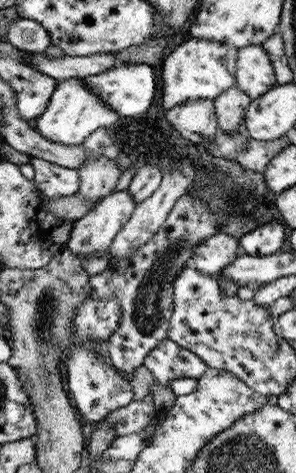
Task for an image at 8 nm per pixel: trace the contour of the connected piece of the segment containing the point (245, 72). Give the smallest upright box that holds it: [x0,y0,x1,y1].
[236,45,278,100]

